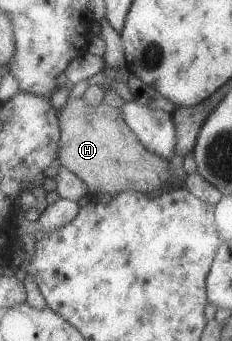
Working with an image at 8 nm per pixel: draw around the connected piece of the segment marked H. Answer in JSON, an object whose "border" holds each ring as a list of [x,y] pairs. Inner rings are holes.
{"border":[[[83,97],[72,98],[60,113],[61,121],[61,141],[59,162],[62,166],[77,174],[82,181],[88,185],[89,193],[93,198],[112,197],[119,194],[136,191],[148,194],[154,190],[164,189],[168,184],[172,184],[173,173],[170,161],[158,154],[150,152],[142,144],[142,141],[130,129],[120,108],[102,103],[100,106],[92,108]]]}

